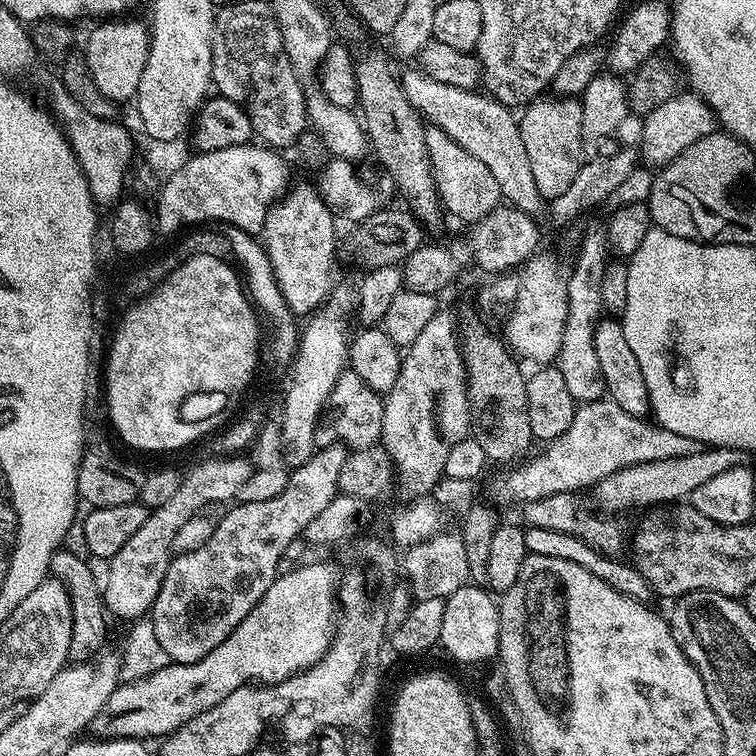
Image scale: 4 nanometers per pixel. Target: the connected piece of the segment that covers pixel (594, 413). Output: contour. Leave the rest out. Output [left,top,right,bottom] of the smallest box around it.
[493,398,698,506]

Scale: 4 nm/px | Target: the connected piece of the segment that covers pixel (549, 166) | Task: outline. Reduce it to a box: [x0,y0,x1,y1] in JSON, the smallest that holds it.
[518,94,582,202]

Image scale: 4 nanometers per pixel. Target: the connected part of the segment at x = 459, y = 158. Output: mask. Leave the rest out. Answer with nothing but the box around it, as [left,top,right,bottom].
[424,134,502,222]

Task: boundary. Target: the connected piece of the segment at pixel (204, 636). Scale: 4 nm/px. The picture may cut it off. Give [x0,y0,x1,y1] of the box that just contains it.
[150,447,349,664]

